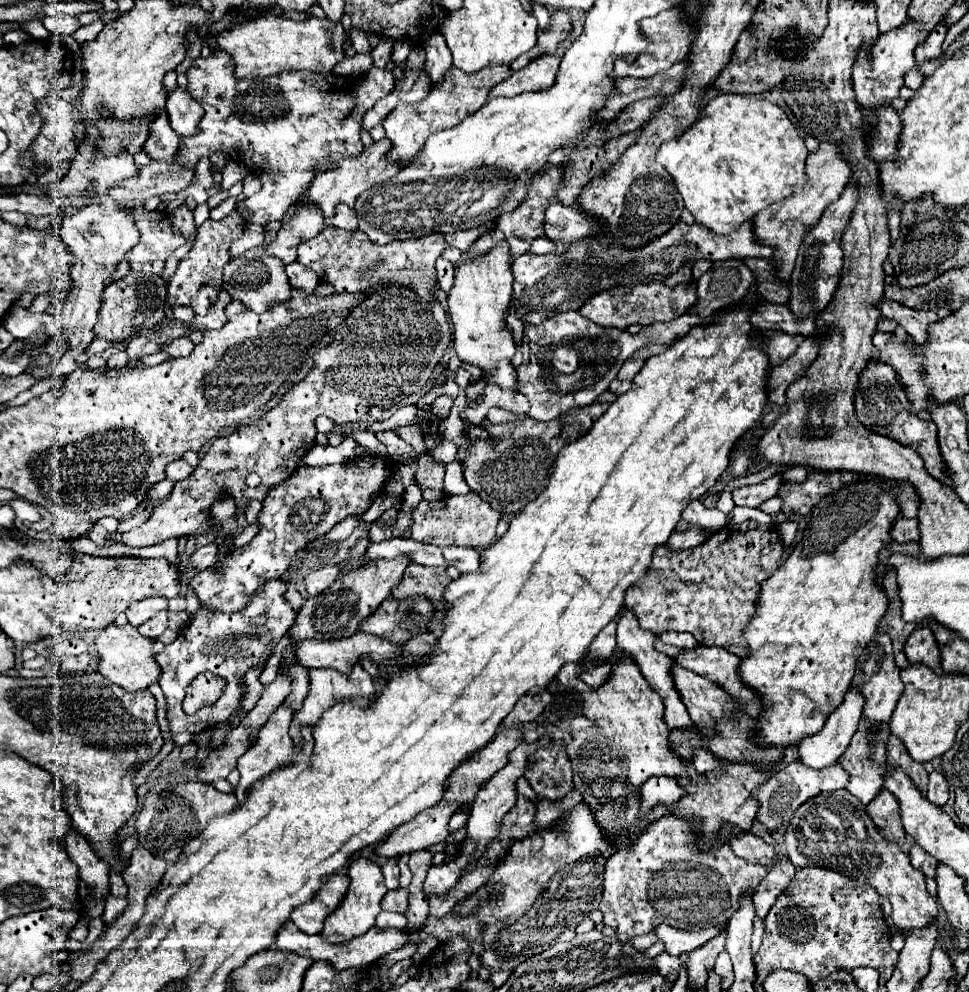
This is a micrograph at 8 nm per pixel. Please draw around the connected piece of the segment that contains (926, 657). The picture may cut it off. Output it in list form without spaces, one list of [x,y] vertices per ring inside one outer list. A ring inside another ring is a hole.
[[[920,626],[908,636],[904,652],[910,662],[918,660],[918,662],[934,668],[934,672],[942,672],[940,646],[938,646],[938,640],[934,638],[934,632],[928,626]]]

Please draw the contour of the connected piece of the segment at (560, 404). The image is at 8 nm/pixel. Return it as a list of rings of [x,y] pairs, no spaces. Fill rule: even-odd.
[[[564,312],[564,314],[558,314],[550,320],[546,320],[544,324],[526,326],[526,336],[530,338],[530,362],[528,362],[528,366],[522,364],[518,368],[518,380],[520,380],[520,392],[530,400],[528,416],[534,420],[552,420],[570,410],[590,406],[604,390],[608,390],[608,384],[616,378],[622,362],[626,358],[630,358],[638,348],[648,346],[648,344],[670,344],[678,336],[684,336],[692,326],[702,324],[702,322],[710,322],[710,318],[702,320],[698,316],[684,314],[678,320],[654,322],[650,326],[642,326],[642,330],[638,334],[630,334],[628,330],[598,326],[598,324],[582,318],[578,312]]]

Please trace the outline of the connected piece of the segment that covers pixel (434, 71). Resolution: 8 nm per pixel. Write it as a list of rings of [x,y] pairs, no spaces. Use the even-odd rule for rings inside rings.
[[[438,32],[438,36],[430,38],[430,44],[426,44],[424,50],[426,50],[426,74],[430,76],[432,84],[438,84],[444,80],[446,72],[452,66],[452,56],[444,36]]]

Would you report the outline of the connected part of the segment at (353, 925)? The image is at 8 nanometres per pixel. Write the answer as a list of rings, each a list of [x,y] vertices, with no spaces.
[[[358,856],[350,862],[348,866],[348,878],[350,878],[350,886],[348,886],[348,892],[346,896],[342,898],[342,902],[338,904],[338,908],[328,914],[328,918],[324,920],[324,928],[322,928],[322,936],[328,940],[328,942],[346,942],[358,934],[364,934],[368,932],[370,926],[374,926],[374,920],[376,916],[380,914],[380,902],[386,894],[386,886],[384,886],[384,878],[382,878],[382,872],[380,872],[380,866],[370,860],[370,858],[364,858],[364,856]]]

